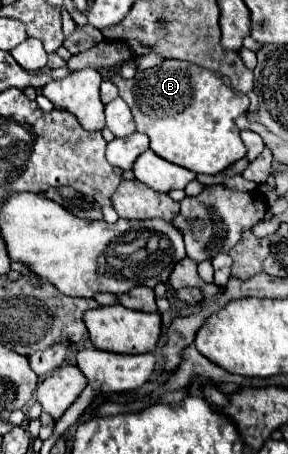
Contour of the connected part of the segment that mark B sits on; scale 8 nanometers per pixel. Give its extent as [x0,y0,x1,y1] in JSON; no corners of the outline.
[99,60,249,174]

